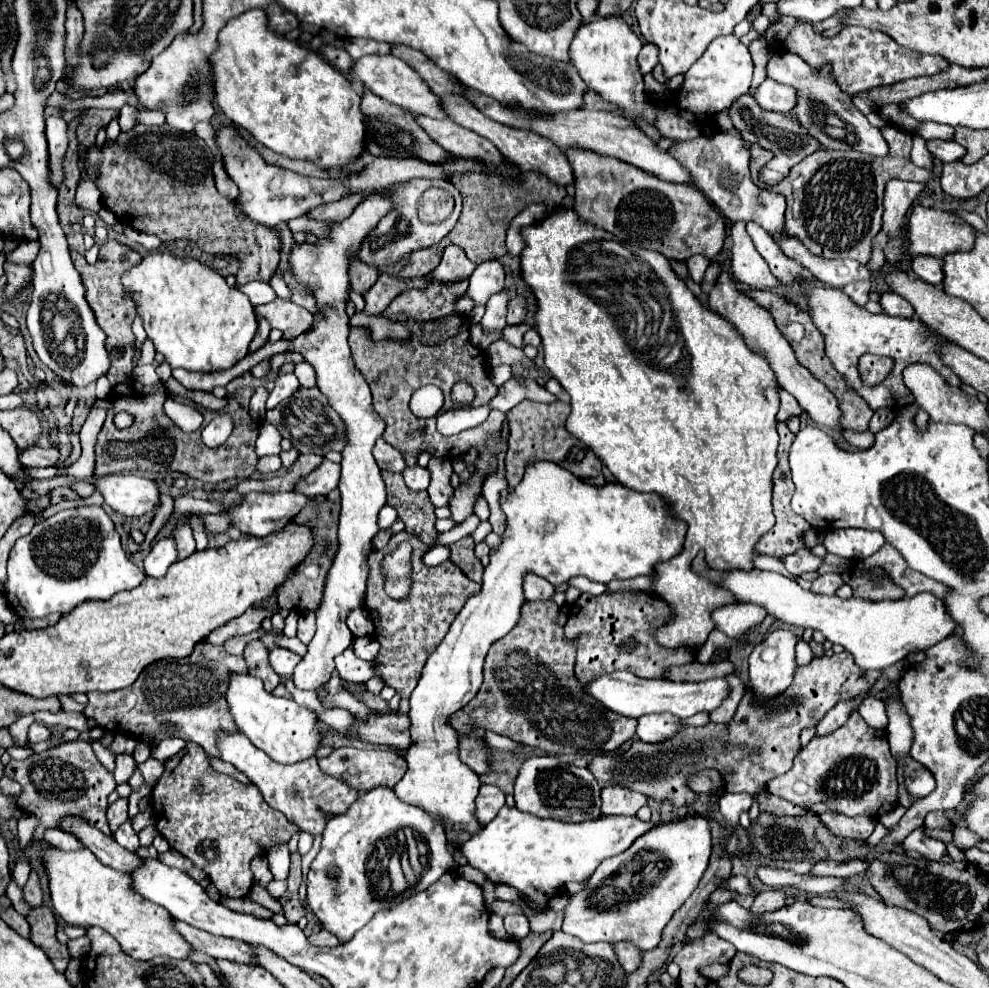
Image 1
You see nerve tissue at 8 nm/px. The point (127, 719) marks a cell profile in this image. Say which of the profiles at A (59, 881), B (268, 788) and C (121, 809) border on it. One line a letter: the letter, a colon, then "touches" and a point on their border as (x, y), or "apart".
A: apart
B: touches (218, 740)
C: apart

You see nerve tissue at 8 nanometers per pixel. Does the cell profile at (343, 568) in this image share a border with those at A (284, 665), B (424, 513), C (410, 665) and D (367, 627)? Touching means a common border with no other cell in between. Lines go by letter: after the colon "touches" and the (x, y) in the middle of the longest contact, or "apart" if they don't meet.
A: touches (295, 667)
B: touches (384, 486)
C: touches (367, 577)
D: touches (346, 619)

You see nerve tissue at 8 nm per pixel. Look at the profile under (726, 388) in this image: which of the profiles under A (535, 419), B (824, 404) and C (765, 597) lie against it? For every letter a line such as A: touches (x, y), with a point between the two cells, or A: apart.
A: touches (579, 438)
B: touches (747, 344)
C: touches (717, 570)

